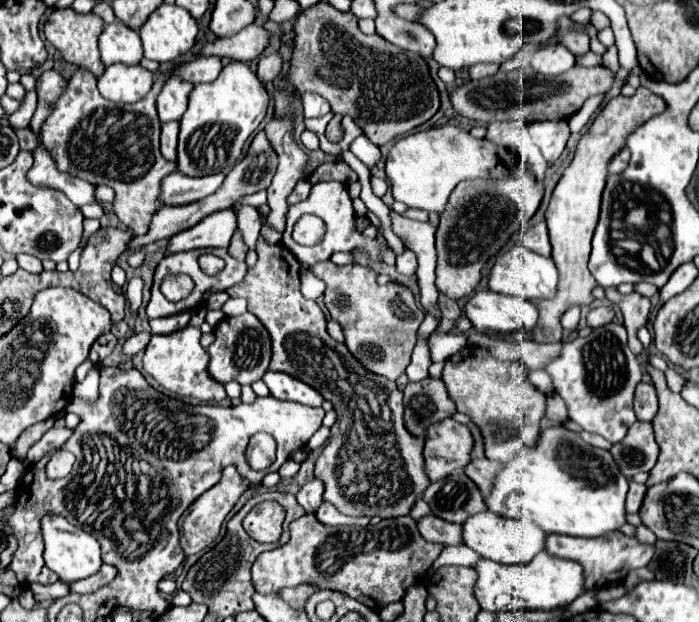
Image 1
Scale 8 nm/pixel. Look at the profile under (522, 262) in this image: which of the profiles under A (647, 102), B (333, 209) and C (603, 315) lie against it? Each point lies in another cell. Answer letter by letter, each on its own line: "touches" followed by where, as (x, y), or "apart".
A: touches (557, 283)
B: apart
C: apart

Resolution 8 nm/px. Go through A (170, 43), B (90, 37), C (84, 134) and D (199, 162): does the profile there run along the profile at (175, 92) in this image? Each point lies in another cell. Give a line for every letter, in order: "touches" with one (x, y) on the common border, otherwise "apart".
A: apart
B: apart
C: touches (156, 98)
D: touches (187, 103)

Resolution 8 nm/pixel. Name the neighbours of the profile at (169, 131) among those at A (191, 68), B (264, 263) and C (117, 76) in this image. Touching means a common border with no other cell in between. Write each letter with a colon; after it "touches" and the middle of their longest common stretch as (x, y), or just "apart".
A: apart
B: apart
C: apart

